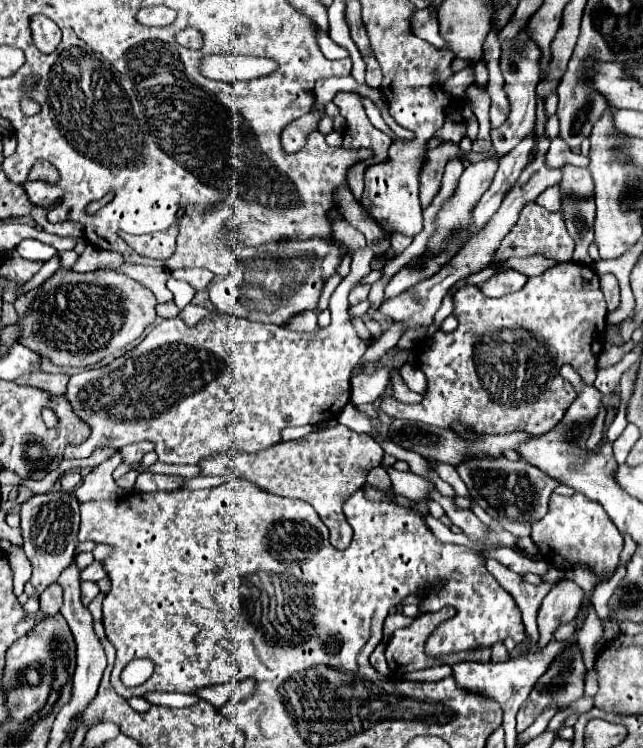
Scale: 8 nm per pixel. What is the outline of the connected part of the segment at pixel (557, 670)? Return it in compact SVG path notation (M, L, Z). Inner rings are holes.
M571 646L571 650L563 652L559 660L555 660L555 666L551 666L551 670L547 670L547 674L543 674L543 678L539 678L539 682L533 686L527 702L523 702L523 706L517 712L517 732L523 732L525 728L529 728L533 724L533 720L545 710L547 704L557 702L561 706L561 710L571 702L583 696L583 674L585 674L585 664L579 652L579 646Z

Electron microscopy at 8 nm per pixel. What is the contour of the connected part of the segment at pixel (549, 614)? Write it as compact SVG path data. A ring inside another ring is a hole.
M561 580L551 588L551 592L543 598L543 604L537 616L537 624L539 624L537 646L547 644L553 638L553 632L559 624L571 622L575 618L575 614L579 612L583 594L585 592L573 580Z

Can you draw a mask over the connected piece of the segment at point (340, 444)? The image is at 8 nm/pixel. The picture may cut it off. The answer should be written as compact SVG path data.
M339 424L335 428L319 428L313 430L311 434L275 444L267 450L247 454L239 450L227 450L217 454L215 458L209 456L201 460L197 466L201 468L199 476L225 476L225 474L235 474L239 478L247 478L255 482L259 488L279 494L279 496L291 496L291 498L301 498L309 502L317 514L323 518L325 526L331 532L331 544L339 550L347 548L353 536L353 530L349 522L345 520L343 514L343 502L347 496L351 496L355 490L363 488L367 482L365 476L371 468L379 466L383 458L381 446L371 440L367 434L359 434L349 430L347 426Z

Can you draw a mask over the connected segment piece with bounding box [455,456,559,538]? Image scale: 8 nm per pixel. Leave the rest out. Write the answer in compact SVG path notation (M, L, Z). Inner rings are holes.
M505 456L471 458L455 466L455 470L459 472L461 480L467 484L469 494L475 498L475 502L493 518L497 516L499 524L519 538L529 536L531 524L547 514L549 496L559 486L559 482L555 482L551 476L543 474L539 468L531 466L529 462L523 462L523 460L511 462Z

